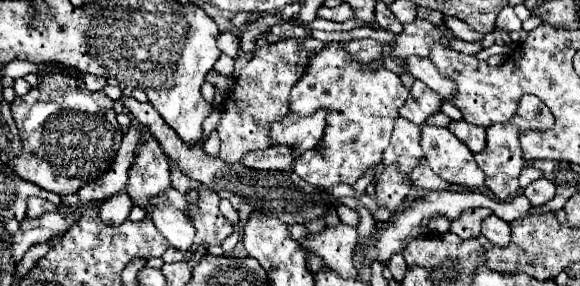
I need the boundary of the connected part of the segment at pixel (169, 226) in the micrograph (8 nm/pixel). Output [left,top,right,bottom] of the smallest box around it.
[152,206,196,252]

